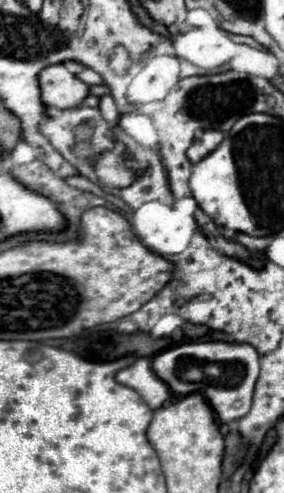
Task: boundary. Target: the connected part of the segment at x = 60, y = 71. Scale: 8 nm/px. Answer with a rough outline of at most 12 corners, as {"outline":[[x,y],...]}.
{"outline":[[68,61],[42,70],[40,88],[48,108],[82,106],[90,86]]}

